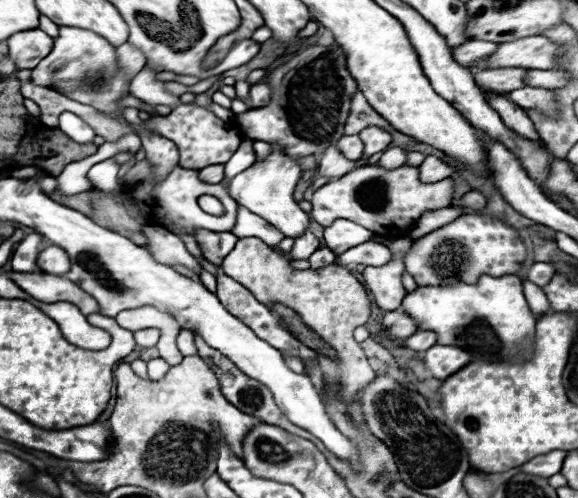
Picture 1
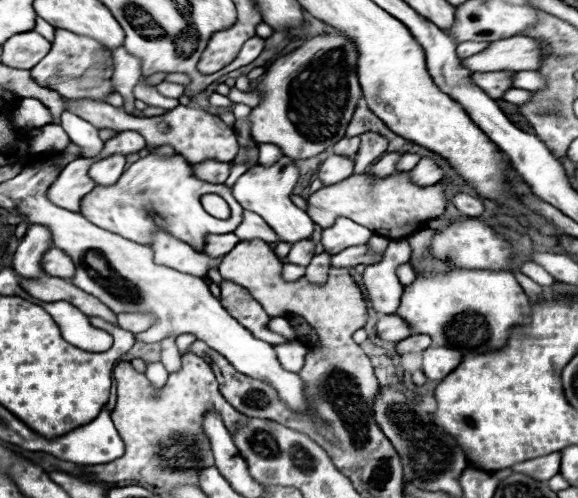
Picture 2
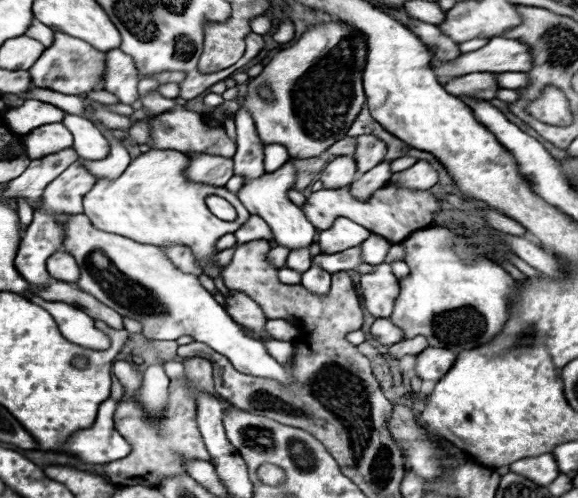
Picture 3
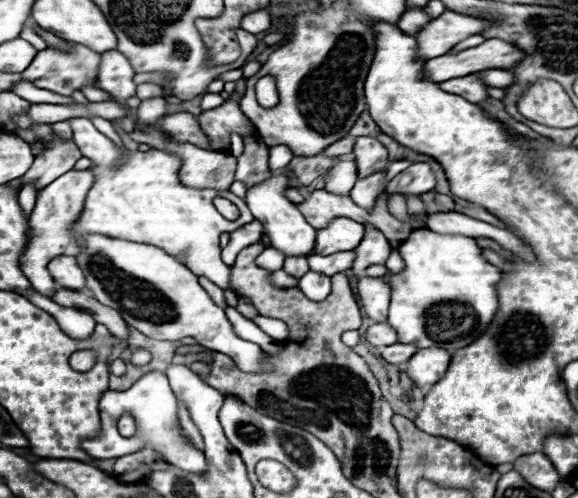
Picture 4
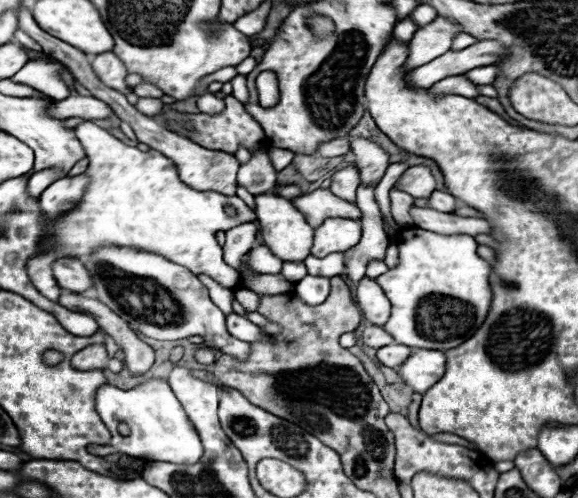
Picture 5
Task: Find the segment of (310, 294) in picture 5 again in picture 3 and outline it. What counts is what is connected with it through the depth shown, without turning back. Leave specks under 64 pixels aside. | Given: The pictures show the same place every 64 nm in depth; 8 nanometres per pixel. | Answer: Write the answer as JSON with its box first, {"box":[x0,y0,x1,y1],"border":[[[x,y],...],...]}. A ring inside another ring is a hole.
{"box":[302,266,330,296],"border":[[[312,266],[310,270],[306,270],[302,274],[302,286],[306,286],[306,290],[310,290],[312,294],[324,296],[330,290],[330,274],[318,266]]]}

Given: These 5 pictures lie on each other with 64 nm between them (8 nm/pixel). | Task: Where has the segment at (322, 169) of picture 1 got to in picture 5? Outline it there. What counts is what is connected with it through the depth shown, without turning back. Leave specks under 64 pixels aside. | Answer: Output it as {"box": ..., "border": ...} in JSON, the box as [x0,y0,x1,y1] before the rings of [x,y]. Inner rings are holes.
{"box":[332,166,360,204],"border":[[[348,166],[332,176],[332,192],[340,198],[346,198],[348,202],[356,204],[356,190],[360,186],[360,174],[354,166]]]}

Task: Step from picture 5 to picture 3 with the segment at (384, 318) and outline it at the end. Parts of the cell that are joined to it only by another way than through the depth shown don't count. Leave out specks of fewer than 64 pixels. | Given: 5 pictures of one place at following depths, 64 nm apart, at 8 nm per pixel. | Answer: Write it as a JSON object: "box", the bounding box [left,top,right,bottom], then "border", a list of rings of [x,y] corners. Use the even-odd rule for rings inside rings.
{"box":[360,244,404,318],"border":[[[392,244],[386,260],[374,266],[374,272],[364,274],[360,280],[360,294],[364,298],[364,306],[376,318],[388,318],[398,296],[398,278],[392,274],[390,268],[392,260],[404,260],[402,244]]]}

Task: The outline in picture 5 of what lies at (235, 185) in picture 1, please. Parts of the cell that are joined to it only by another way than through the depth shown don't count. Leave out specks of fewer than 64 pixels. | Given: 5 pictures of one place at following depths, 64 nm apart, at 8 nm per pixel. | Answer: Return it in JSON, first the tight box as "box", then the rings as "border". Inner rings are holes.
{"box":[254,190,314,262],"border":[[[272,190],[256,194],[254,198],[256,198],[256,220],[260,224],[264,246],[268,246],[270,252],[282,262],[304,262],[306,256],[310,254],[314,234],[314,230],[306,224],[304,216],[298,214],[298,210],[292,206],[290,200],[272,194]]]}

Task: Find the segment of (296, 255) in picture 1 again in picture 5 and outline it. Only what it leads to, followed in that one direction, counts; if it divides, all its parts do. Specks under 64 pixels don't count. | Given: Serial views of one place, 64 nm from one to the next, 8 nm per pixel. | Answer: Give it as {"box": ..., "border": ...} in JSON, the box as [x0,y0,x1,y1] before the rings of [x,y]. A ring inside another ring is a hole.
{"box":[280,262,308,284],"border":[[[284,262],[280,274],[282,274],[288,282],[294,284],[294,282],[300,282],[300,280],[308,274],[308,270],[306,270],[306,266],[304,266],[302,262]]]}

